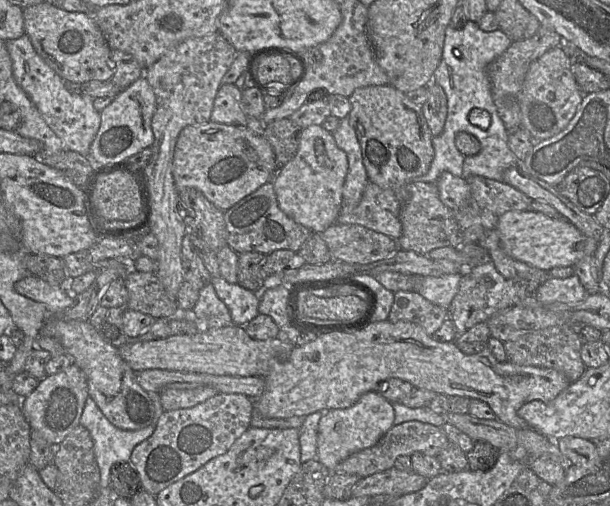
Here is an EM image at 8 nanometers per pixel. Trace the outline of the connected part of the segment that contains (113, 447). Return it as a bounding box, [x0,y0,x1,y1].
[80,392,164,488]

